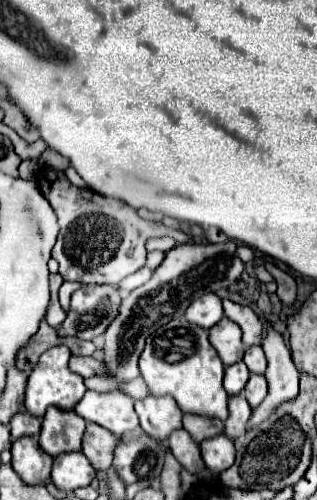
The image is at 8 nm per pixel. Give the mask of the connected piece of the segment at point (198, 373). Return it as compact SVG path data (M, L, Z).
M184 318L164 324L146 340L144 352L140 354L140 372L150 394L172 396L182 412L214 416L220 420L228 418L228 394L222 386L224 364L214 346L208 342L208 330L190 324Z

